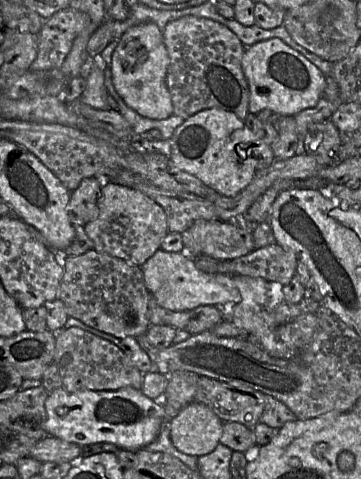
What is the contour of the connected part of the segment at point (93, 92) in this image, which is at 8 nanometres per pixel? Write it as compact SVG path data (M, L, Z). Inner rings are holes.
M99 54L94 57L94 64L86 78L86 87L80 100L95 109L116 109L116 103L104 83L106 62Z

